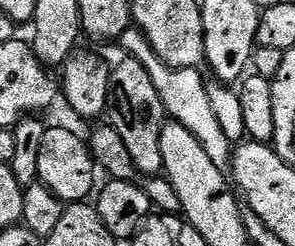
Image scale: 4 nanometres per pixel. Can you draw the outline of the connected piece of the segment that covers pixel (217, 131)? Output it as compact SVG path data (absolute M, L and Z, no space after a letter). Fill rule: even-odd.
M148 47L142 49L139 59L143 63L143 67L147 67L147 71L151 75L151 83L155 83L155 91L159 91L159 99L163 103L166 114L183 127L187 127L187 131L191 131L191 135L195 135L195 139L199 139L199 143L203 143L203 151L207 151L211 163L215 163L215 167L219 167L221 173L228 174L233 163L235 145L234 142L227 139L227 135L223 135L219 122L215 120L211 99L207 99L206 78L200 77L197 74L200 72L193 67L172 69L161 62L152 49Z

